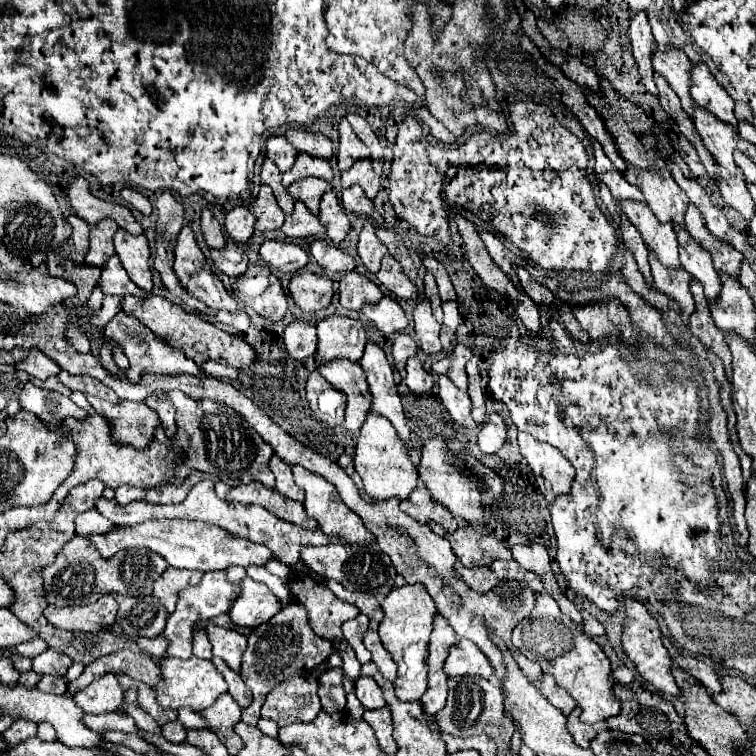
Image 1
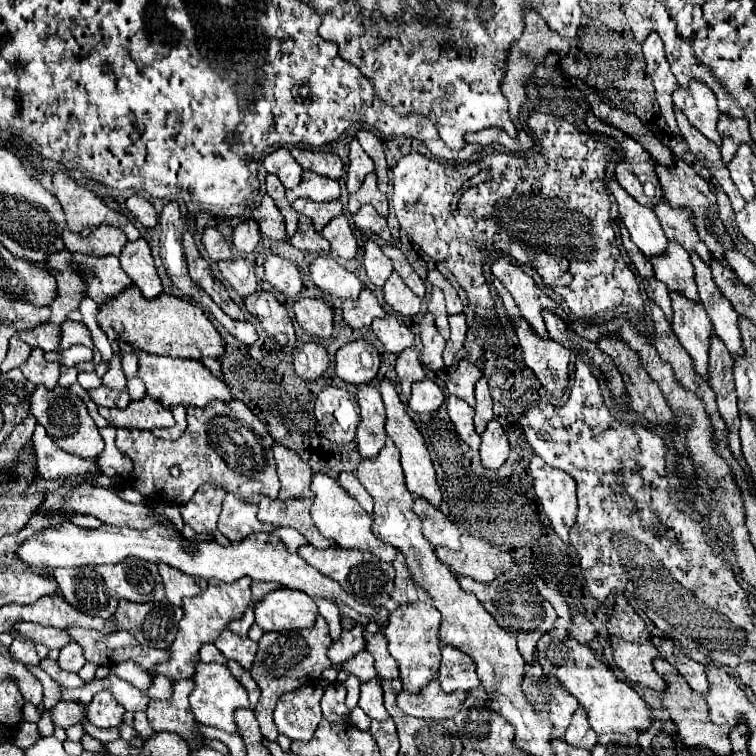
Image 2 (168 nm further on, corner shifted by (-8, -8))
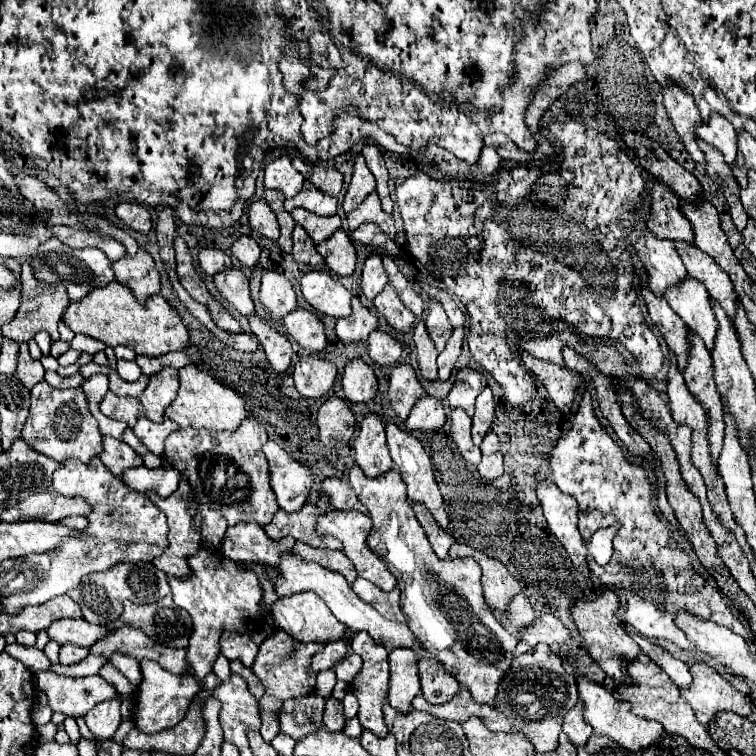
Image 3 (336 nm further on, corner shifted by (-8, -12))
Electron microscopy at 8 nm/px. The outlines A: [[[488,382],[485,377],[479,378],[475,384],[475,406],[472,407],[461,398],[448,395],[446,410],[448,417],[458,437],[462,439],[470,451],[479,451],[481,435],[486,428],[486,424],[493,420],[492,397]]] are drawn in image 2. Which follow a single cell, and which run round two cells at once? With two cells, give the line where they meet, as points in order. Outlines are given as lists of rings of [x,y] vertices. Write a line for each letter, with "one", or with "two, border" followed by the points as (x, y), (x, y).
A: two, border (473, 407), (473, 426), (480, 435)

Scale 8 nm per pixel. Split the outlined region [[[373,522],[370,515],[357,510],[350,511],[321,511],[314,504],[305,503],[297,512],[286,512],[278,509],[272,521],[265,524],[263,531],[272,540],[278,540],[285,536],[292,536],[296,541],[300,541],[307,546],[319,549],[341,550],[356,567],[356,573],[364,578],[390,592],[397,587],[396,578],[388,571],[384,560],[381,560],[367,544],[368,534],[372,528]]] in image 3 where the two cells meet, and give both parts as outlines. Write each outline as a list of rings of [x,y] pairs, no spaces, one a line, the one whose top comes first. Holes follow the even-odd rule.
[[[305,503],[297,512],[278,509],[272,521],[265,524],[263,531],[272,540],[292,536],[307,546],[319,549],[341,550],[343,544],[334,537],[323,537],[316,532],[317,517],[323,511],[314,504]]]
[[[357,510],[350,511],[323,511],[317,517],[316,532],[323,537],[334,537],[343,544],[341,551],[349,558],[349,560],[356,567],[356,573],[359,577],[364,578],[382,588],[386,592],[390,592],[394,587],[397,587],[396,578],[388,571],[384,560],[381,560],[367,544],[368,534],[372,528],[373,522],[370,515]]]

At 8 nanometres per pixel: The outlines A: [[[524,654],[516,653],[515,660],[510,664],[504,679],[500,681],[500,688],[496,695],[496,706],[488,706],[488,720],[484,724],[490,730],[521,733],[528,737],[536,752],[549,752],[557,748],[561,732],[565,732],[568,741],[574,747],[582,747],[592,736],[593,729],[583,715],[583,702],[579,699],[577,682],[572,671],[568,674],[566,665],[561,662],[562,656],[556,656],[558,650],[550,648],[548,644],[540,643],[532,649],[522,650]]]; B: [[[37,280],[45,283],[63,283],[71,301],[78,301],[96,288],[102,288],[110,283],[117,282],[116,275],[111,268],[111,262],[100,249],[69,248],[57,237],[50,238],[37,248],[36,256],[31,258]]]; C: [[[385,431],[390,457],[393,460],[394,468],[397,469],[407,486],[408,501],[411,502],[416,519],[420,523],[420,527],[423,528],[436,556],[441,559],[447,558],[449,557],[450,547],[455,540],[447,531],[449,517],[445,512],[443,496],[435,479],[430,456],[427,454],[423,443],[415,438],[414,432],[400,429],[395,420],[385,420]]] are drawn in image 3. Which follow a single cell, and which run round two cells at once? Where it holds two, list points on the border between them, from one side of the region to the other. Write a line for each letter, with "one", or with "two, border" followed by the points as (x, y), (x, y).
A: two, border (579, 699), (563, 716), (563, 731)
B: one
C: two, border (411, 503), (422, 503), (435, 521), (446, 529)

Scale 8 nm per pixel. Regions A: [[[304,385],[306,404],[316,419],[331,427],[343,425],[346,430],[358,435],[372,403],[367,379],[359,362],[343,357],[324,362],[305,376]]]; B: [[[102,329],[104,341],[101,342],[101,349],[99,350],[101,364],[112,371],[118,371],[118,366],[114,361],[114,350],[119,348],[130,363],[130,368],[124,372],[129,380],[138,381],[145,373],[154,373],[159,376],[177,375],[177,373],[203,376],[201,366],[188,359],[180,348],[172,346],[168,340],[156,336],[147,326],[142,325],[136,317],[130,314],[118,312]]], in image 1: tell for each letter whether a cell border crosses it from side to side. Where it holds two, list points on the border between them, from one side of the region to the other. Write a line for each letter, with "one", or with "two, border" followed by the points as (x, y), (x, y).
A: two, border (314, 370), (344, 395), (343, 424)
B: one

